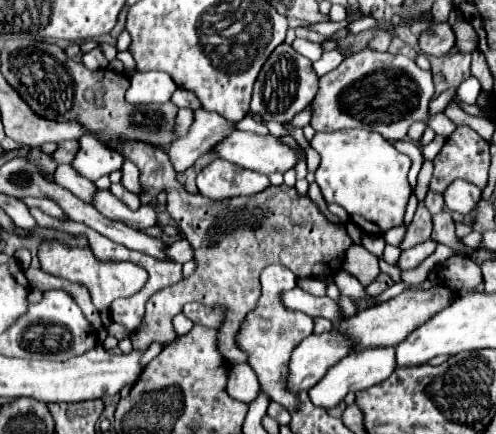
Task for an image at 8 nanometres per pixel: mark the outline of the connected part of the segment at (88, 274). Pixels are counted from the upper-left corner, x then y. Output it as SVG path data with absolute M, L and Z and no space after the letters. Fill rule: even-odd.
M45 240L41 242L39 246L39 262L41 262L41 268L47 272L47 274L53 274L53 276L59 276L59 278L67 278L71 282L79 282L79 284L85 284L91 292L91 298L93 298L93 304L99 312L107 312L109 310L109 304L117 298L127 298L135 292L139 292L143 286L145 286L145 280L147 280L147 272L133 264L133 262L101 262L93 256L91 248L79 248L79 246L67 246L59 240Z

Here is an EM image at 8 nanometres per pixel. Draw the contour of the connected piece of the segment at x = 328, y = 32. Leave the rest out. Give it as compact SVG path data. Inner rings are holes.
M349 19L344 20L343 22L325 22L325 23L317 23L311 24L308 27L325 36L326 38L330 38L342 28L346 28L349 24Z

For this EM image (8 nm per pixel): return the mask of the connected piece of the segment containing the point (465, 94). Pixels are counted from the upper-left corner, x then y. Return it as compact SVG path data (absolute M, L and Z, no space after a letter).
M473 76L467 78L467 80L459 86L457 96L459 96L461 102L475 104L475 102L477 102L477 96L479 96L479 82L477 82L477 78L473 78Z

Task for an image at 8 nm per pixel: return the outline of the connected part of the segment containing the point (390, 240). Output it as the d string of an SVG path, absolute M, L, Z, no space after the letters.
M403 224L389 229L385 234L383 234L386 243L398 246L404 238L406 229L406 226Z

